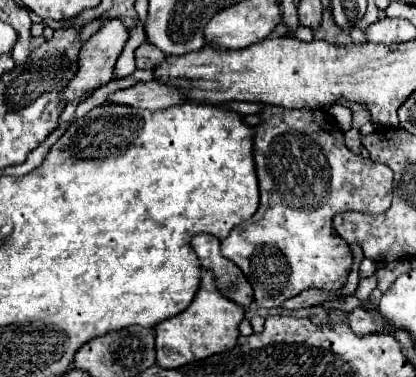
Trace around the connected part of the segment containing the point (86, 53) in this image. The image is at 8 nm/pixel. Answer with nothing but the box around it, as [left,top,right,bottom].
[62,19,128,103]

